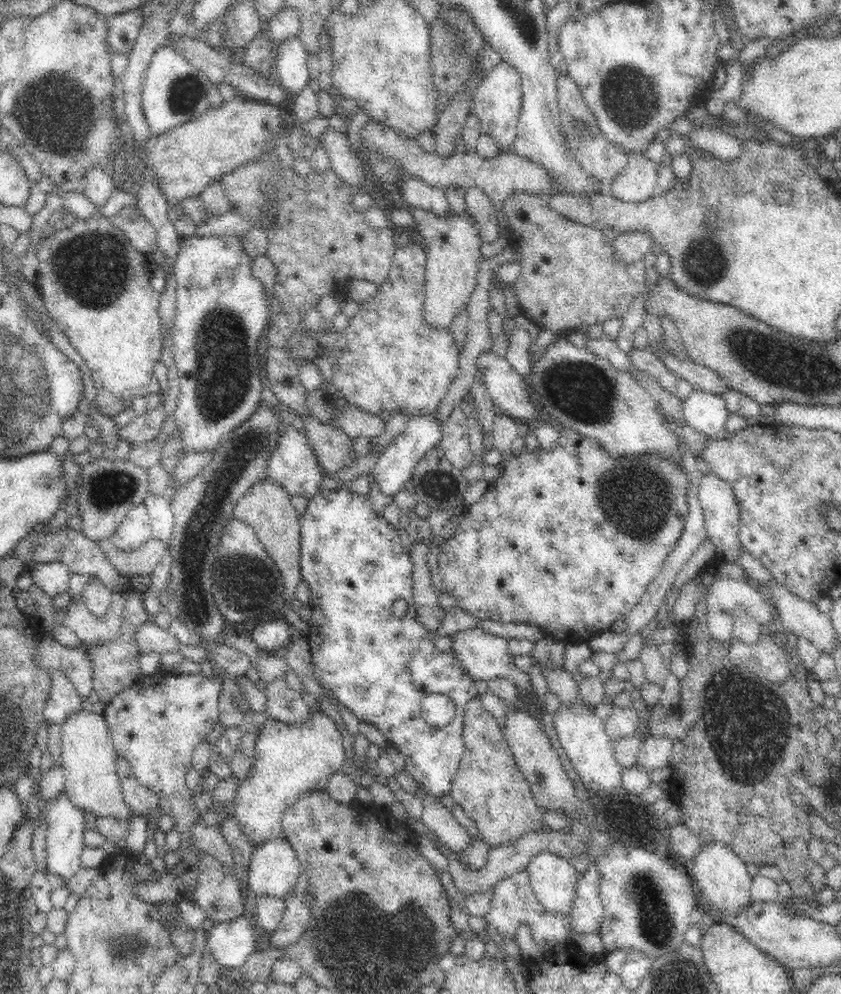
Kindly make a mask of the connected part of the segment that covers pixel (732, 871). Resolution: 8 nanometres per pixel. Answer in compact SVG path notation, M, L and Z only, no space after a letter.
M724 843L714 845L704 845L703 852L693 861L694 878L698 882L700 892L704 900L723 918L726 916L740 916L750 908L753 900L751 899L751 881L753 880L747 872L747 865Z

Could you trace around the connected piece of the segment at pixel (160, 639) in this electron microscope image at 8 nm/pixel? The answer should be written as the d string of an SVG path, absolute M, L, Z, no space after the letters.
M146 622L133 630L139 649L143 654L157 652L158 654L180 654L182 646L179 639L174 637L170 631L160 629L156 624Z

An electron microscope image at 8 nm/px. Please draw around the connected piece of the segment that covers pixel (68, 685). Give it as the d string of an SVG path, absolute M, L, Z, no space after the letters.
M57 668L51 672L48 700L43 712L44 725L62 724L72 713L79 709L80 695L67 671Z

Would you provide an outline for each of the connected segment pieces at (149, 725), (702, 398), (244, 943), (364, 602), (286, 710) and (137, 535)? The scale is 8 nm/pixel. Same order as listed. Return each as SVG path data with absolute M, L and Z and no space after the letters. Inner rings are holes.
M155 673L142 676L135 685L113 696L103 709L117 755L128 761L131 776L157 796L157 812L172 819L172 830L180 836L180 847L184 851L178 864L161 876L154 888L141 882L139 894L151 904L189 899L201 882L199 863L203 853L196 845L193 833L200 813L192 791L186 786L186 774L193 768L194 750L207 740L215 724L219 723L221 688L220 679L208 679L200 673L180 676Z
M693 390L692 394L682 401L682 420L707 442L716 442L725 436L724 423L728 410L722 398L702 390Z
M242 914L232 920L215 923L207 933L207 948L225 972L237 970L255 951L258 930L252 916Z
M348 489L340 492L322 490L316 498L308 500L308 508L305 515L300 517L300 567L302 567L302 580L308 582L312 589L312 598L310 598L311 620L310 629L308 631L308 644L311 646L311 675L319 683L322 688L326 688L331 692L334 698L338 699L339 704L347 706L359 720L359 722L368 722L374 724L376 728L383 734L387 742L394 744L397 752L405 760L405 769L416 779L420 781L426 788L439 799L443 796L450 795L452 790L452 780L460 768L462 756L465 750L464 742L464 720L466 720L466 706L477 698L478 691L474 679L466 673L466 669L462 667L458 655L439 650L436 647L436 641L430 638L430 629L426 628L420 620L418 620L416 606L414 605L414 562L410 559L410 552L404 550L404 546L398 537L397 528L387 521L380 513L372 507L370 496L368 493L359 494L350 492ZM396 602L406 602L406 614L404 616L394 616L394 604ZM430 694L442 694L447 696L455 706L455 715L452 722L445 727L433 727L421 715L422 699Z
M278 675L269 683L269 687L264 689L267 696L267 714L274 721L284 724L306 724L308 718L312 716L312 710L304 702L301 695L292 691L284 675Z
M140 504L132 507L109 538L116 550L124 553L134 552L153 537L151 524L145 508Z

